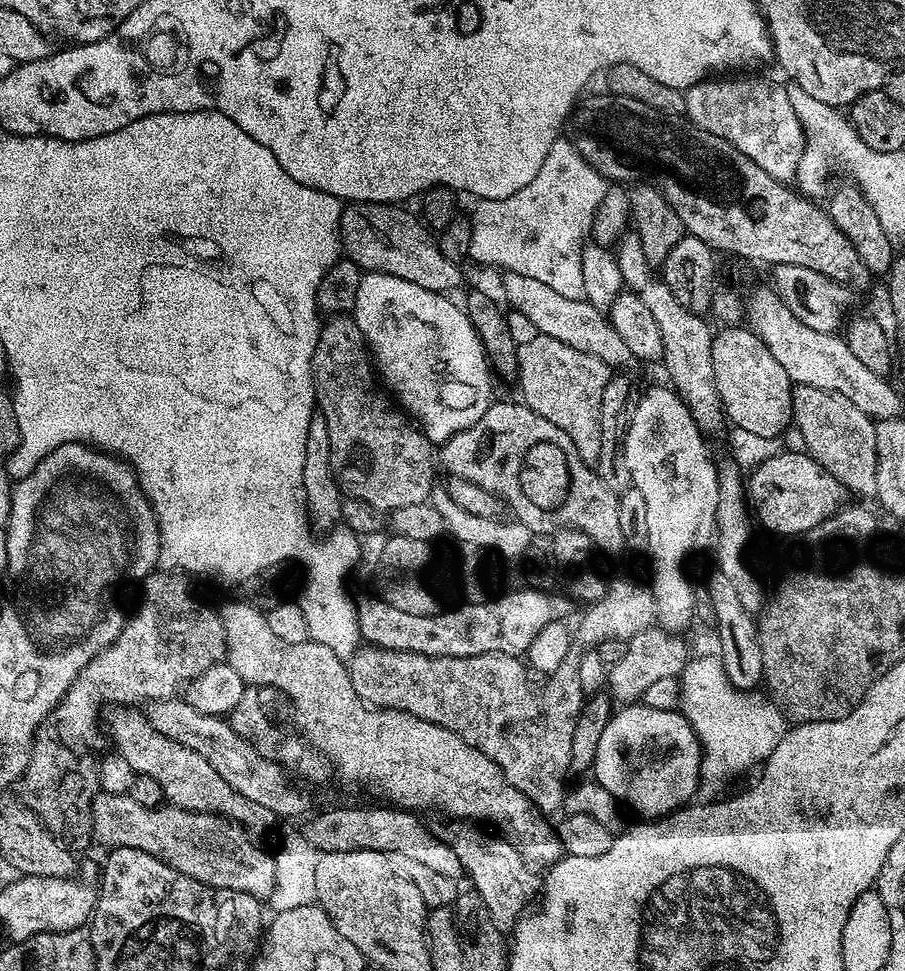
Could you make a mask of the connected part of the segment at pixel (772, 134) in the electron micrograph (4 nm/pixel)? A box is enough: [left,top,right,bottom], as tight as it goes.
[684,78,806,181]

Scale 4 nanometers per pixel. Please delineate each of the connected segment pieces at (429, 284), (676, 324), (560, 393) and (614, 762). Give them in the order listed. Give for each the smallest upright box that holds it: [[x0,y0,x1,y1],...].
[[338,203,461,294],[614,231,726,430],[517,335,610,465],[594,702,700,818]]

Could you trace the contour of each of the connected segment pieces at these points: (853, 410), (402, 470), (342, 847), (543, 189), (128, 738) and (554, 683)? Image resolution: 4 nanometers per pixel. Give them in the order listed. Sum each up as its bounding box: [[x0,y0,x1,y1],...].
[[792,384,876,497],[312,314,434,510],[302,806,462,880],[469,138,610,300],[106,706,274,833],[348,646,586,814]]

